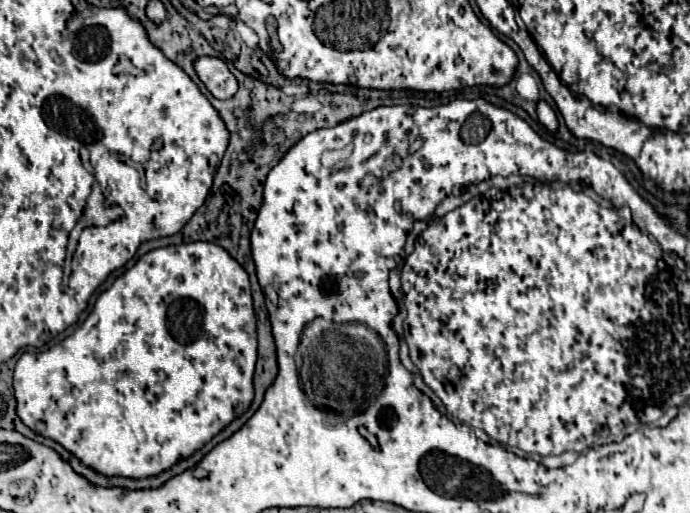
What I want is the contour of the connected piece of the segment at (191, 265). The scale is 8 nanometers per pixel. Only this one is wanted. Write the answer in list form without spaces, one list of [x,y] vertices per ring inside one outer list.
[[[196,241],[170,245],[162,249],[154,249],[138,259],[138,263],[128,269],[122,277],[114,281],[110,289],[106,289],[88,315],[88,319],[78,327],[70,337],[62,343],[54,345],[44,353],[24,353],[14,369],[14,391],[18,399],[18,415],[20,419],[36,433],[44,437],[52,437],[68,451],[72,451],[84,465],[94,467],[104,475],[122,475],[122,477],[150,477],[162,473],[172,467],[178,457],[188,457],[198,451],[204,443],[208,443],[218,431],[222,431],[232,419],[242,415],[252,399],[254,399],[254,365],[256,365],[256,317],[250,295],[250,281],[246,271],[216,243]]]

